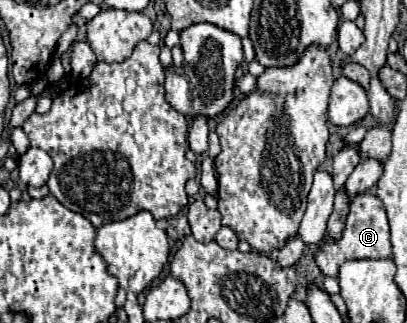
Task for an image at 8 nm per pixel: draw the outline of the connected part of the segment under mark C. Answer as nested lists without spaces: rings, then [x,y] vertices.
[[[371,192],[357,194],[353,198],[353,202],[351,202],[351,212],[347,216],[341,240],[323,242],[323,246],[319,248],[315,258],[317,258],[317,264],[319,264],[321,272],[329,274],[329,276],[337,276],[339,266],[345,260],[351,260],[351,258],[391,258],[389,224],[387,224],[385,208],[381,206],[381,200],[375,194],[371,194]]]

